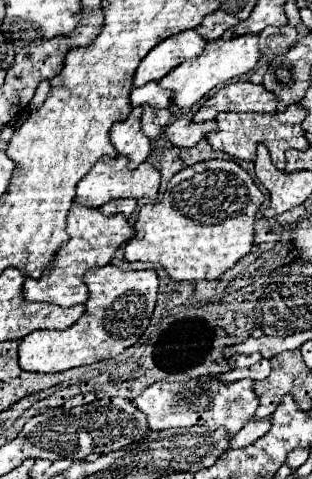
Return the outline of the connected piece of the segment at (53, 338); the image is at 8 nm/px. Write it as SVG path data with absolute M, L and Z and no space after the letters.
M105 265L89 269L83 277L89 299L85 303L85 313L81 319L65 331L35 331L19 343L19 367L25 371L39 373L57 373L71 367L89 365L101 359L119 355L125 347L137 343L137 339L149 327L149 317L155 307L157 297L157 271L123 271L115 265Z

